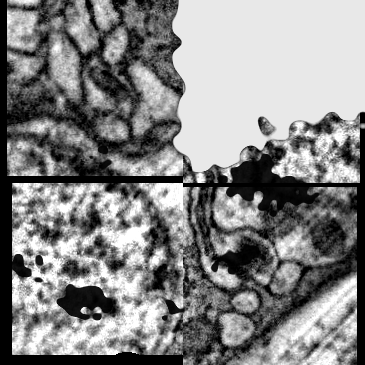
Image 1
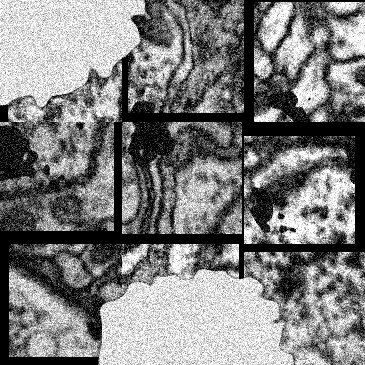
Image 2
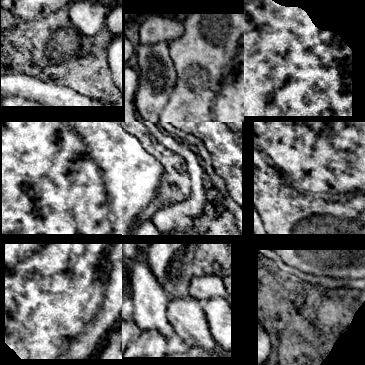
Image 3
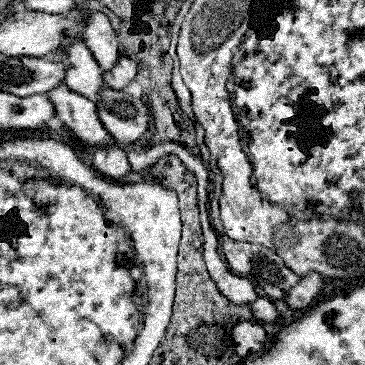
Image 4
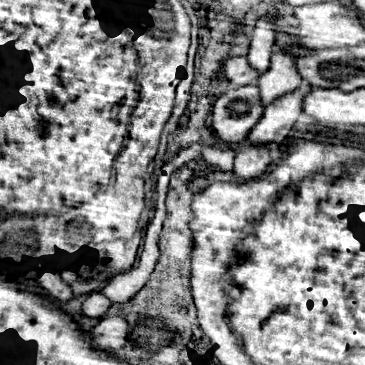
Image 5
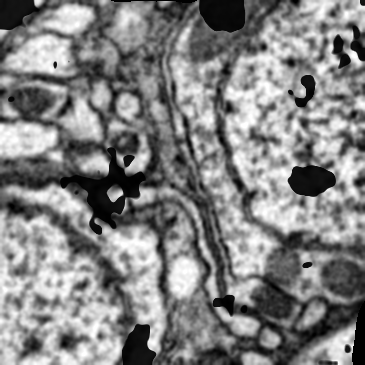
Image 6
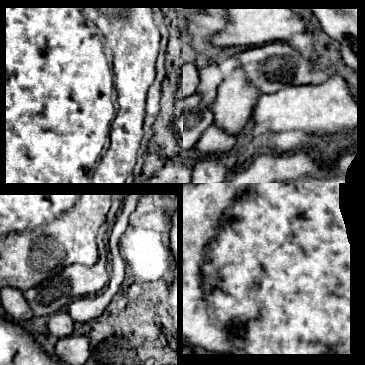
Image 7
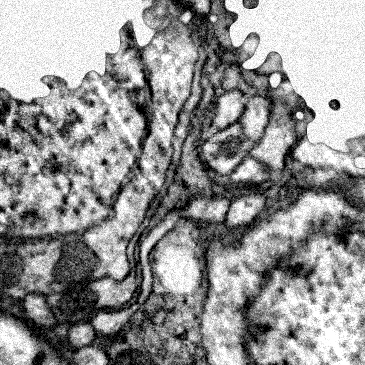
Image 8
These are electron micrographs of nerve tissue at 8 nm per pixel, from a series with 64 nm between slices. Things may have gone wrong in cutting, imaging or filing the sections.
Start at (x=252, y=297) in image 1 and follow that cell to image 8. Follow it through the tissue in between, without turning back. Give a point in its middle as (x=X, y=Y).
(x=81, y=335)

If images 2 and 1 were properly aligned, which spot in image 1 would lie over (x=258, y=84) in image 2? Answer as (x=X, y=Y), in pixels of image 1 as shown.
(x=122, y=76)

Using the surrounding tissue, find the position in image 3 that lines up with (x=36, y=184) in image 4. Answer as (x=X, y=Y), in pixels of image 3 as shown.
(x=84, y=280)

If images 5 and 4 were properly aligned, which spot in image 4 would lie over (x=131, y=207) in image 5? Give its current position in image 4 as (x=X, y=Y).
(x=236, y=215)

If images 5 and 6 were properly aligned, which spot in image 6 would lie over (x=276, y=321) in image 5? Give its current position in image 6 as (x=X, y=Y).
(x=83, y=351)

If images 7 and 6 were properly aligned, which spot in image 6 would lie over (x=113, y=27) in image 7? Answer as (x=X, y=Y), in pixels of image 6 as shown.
(x=218, y=53)

